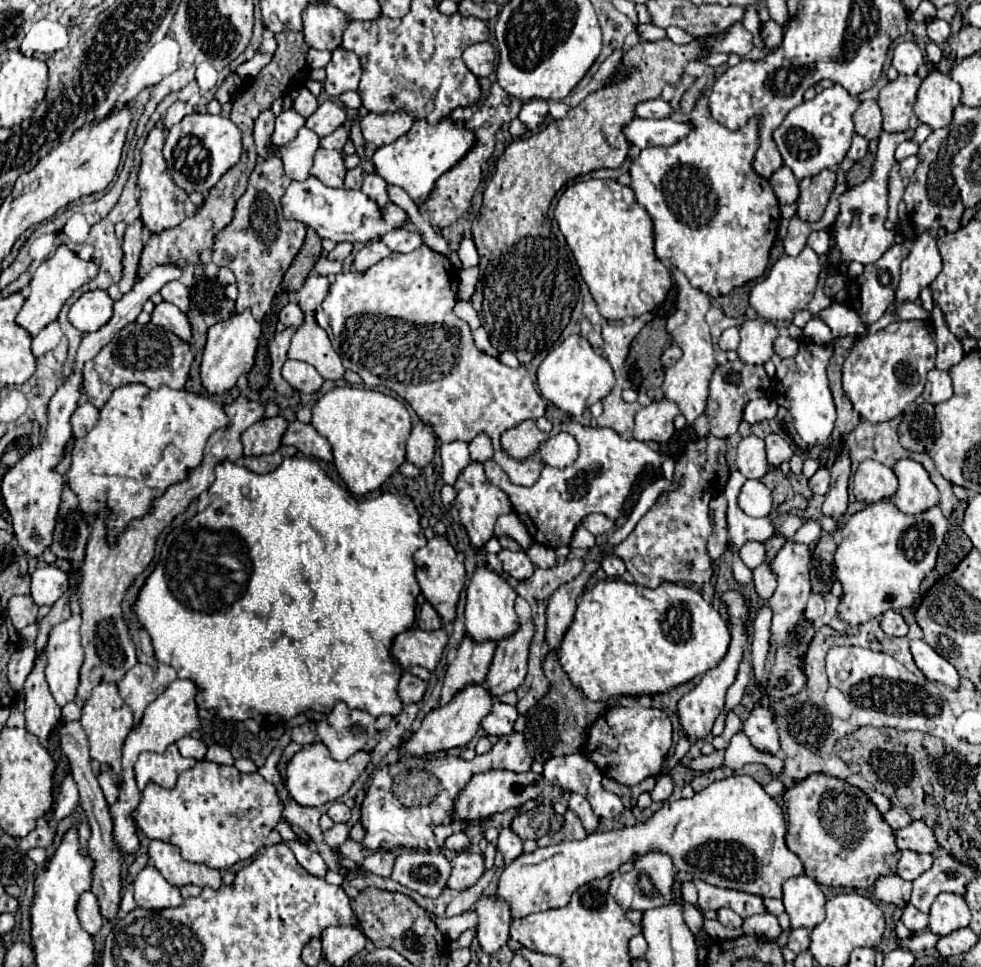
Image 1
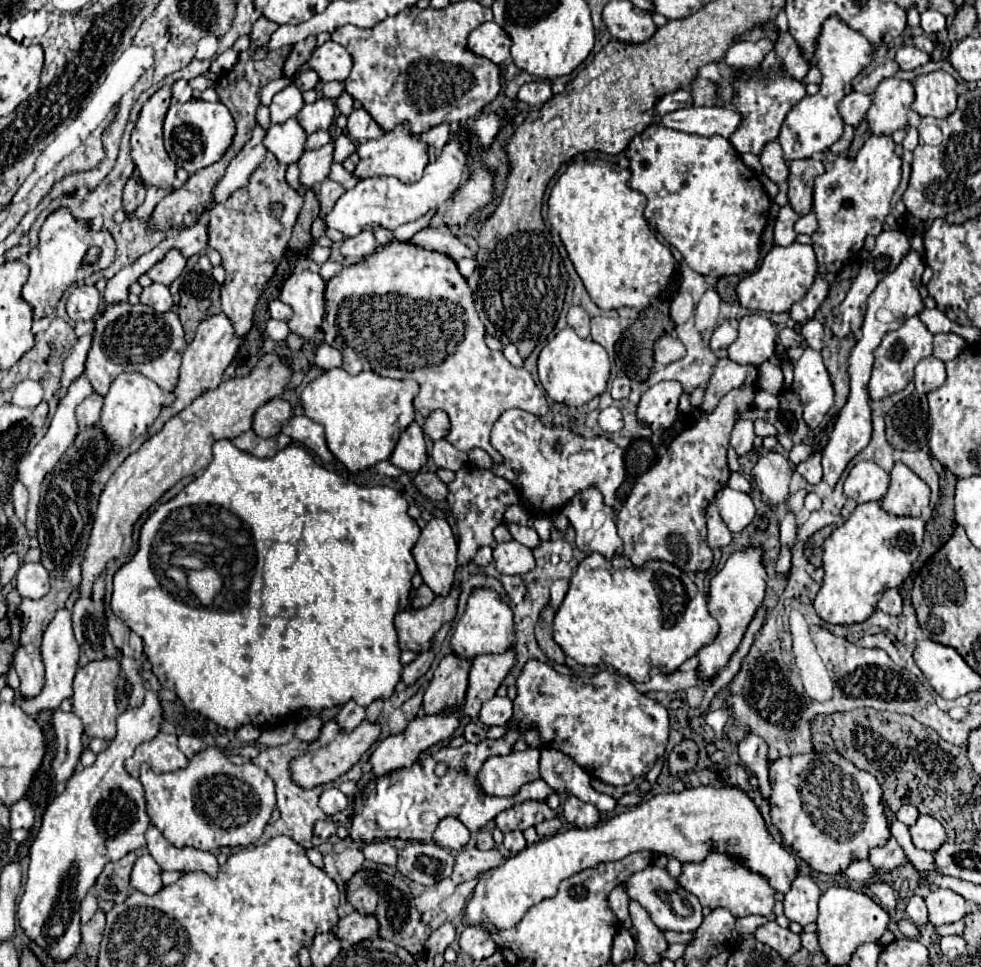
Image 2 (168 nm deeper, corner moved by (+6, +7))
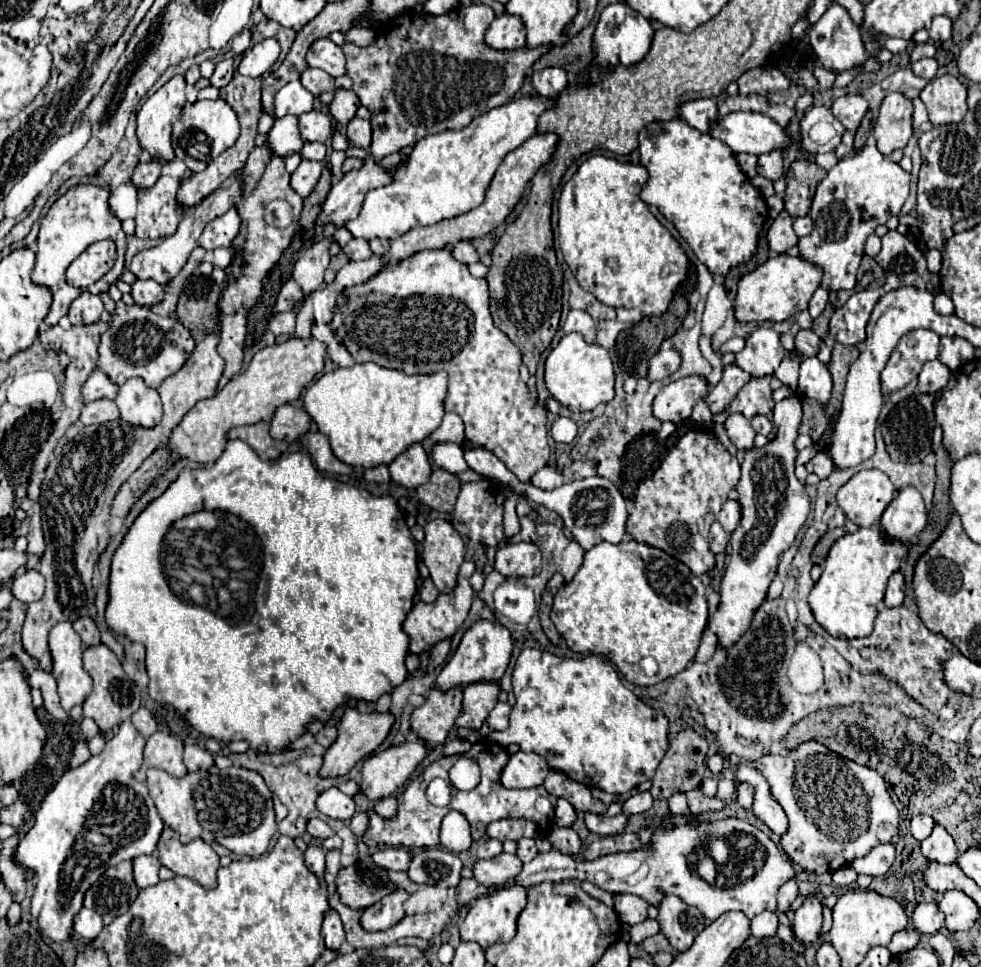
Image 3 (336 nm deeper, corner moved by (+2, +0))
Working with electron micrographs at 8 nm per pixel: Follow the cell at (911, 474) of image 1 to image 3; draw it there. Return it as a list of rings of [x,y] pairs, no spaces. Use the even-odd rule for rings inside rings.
[[[913,485],[901,489],[885,509],[885,515],[881,517],[879,525],[893,539],[915,539],[927,525],[927,511],[921,493]]]

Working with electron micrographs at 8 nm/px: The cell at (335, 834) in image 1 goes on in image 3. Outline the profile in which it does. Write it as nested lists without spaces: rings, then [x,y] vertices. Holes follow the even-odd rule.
[[[311,819],[309,823],[307,823],[307,833],[311,833],[315,839],[319,839],[319,841],[325,841],[327,837],[333,837],[335,833],[333,833],[333,829],[325,823],[325,821],[321,821],[321,819]]]

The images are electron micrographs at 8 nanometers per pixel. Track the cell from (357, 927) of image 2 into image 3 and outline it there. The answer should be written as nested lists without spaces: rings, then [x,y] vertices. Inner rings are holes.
[[[397,889],[395,893],[383,897],[379,903],[367,907],[361,915],[361,927],[373,933],[397,925],[403,919],[403,901],[407,897],[409,895],[403,889]]]

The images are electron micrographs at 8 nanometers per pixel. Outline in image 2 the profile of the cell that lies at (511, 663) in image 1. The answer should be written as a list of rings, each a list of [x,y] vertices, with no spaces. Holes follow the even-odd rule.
[[[513,648],[503,654],[485,654],[477,656],[471,664],[469,672],[469,684],[467,684],[467,696],[463,702],[463,714],[475,718],[489,698],[495,696],[497,688],[509,674],[509,670],[515,664],[515,652]]]

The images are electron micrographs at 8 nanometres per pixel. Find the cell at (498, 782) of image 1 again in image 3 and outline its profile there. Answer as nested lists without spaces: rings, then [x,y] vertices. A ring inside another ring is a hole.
[[[519,751],[509,757],[501,771],[501,785],[507,789],[539,787],[549,773],[547,761],[537,753]]]

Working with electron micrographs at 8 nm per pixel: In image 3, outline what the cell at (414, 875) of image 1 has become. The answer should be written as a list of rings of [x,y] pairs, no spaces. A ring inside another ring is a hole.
[[[429,847],[413,855],[409,865],[409,879],[423,885],[457,887],[461,881],[461,859],[441,847]]]

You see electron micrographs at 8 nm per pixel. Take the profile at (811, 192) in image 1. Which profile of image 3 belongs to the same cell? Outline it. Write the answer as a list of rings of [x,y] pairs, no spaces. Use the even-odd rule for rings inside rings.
[[[799,159],[791,165],[787,173],[787,191],[785,191],[785,211],[791,217],[805,217],[811,211],[811,201],[817,189],[817,183],[827,175],[817,163]]]

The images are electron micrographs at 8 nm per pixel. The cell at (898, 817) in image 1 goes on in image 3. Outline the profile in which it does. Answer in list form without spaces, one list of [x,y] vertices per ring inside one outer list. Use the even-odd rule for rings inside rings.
[[[913,815],[911,817],[911,825],[909,825],[909,833],[917,839],[917,841],[923,841],[931,829],[933,829],[935,821],[929,817],[929,815]]]

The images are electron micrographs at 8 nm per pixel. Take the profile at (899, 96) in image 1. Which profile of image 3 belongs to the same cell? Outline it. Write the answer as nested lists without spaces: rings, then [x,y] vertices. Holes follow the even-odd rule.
[[[889,93],[883,99],[877,123],[873,127],[877,149],[883,155],[891,155],[895,149],[903,149],[913,137],[911,113],[913,103],[903,93]]]

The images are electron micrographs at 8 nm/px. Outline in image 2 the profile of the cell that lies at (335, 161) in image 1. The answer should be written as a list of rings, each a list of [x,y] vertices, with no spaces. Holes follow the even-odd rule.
[[[333,142],[317,150],[305,150],[299,158],[299,182],[305,188],[311,188],[317,182],[323,182],[331,170],[333,162]]]

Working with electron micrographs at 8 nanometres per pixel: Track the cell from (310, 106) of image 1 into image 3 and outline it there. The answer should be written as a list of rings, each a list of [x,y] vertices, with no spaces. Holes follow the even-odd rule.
[[[305,69],[303,75],[301,75],[301,85],[313,93],[313,95],[321,95],[325,91],[333,91],[335,85],[333,85],[333,77],[327,75],[325,71],[321,69]]]

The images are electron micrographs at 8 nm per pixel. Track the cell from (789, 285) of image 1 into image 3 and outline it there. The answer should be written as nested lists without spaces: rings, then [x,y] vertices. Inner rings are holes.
[[[787,253],[767,259],[761,267],[747,273],[739,281],[735,299],[735,317],[739,321],[785,321],[803,309],[807,309],[815,289],[821,283],[821,267],[813,265],[803,257],[791,257]]]

